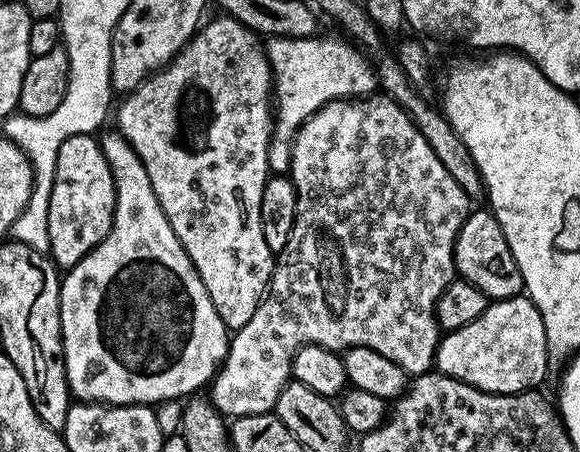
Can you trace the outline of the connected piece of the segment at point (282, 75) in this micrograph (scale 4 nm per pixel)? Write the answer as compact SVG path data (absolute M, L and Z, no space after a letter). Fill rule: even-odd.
M274 36L265 43L272 75L274 131L270 134L268 160L271 171L290 168L292 144L298 130L324 104L338 98L357 98L375 93L378 77L371 59L357 45L338 38L283 38ZM366 58L369 58L366 59Z

